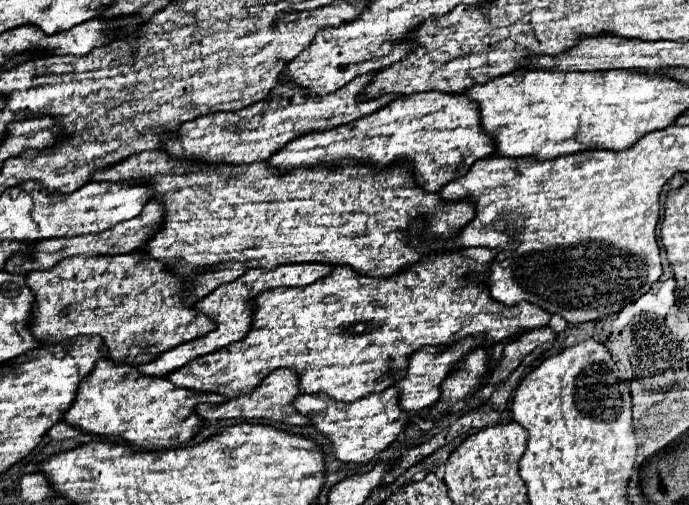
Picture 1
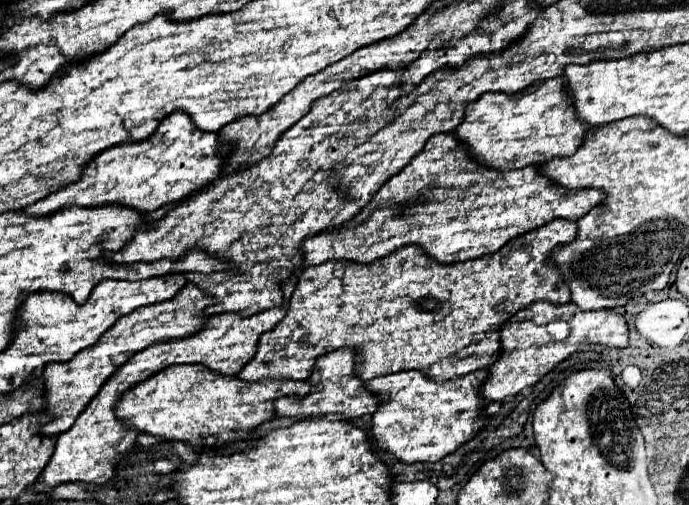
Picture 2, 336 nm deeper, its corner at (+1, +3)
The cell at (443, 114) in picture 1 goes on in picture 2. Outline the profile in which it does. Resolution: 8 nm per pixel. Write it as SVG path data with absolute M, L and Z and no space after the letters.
M565 77L543 79L521 93L485 93L479 101L469 103L465 121L455 129L459 141L463 141L473 159L479 163L509 171L521 169L533 163L549 161L553 157L569 157L577 151L577 145L585 141L585 133L591 125L581 125L577 113L573 113L573 101L565 97Z

